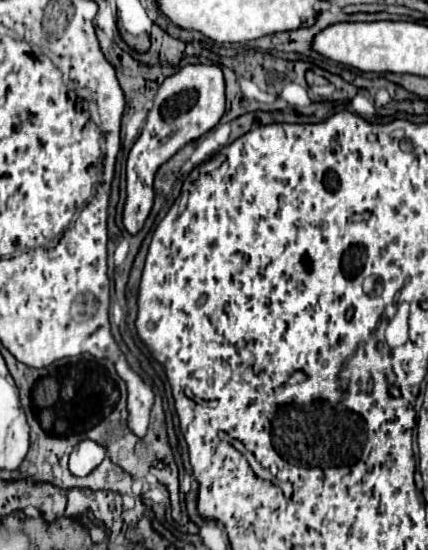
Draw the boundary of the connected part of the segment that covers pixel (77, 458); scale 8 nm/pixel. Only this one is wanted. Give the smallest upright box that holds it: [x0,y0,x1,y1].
[69,440,105,476]

